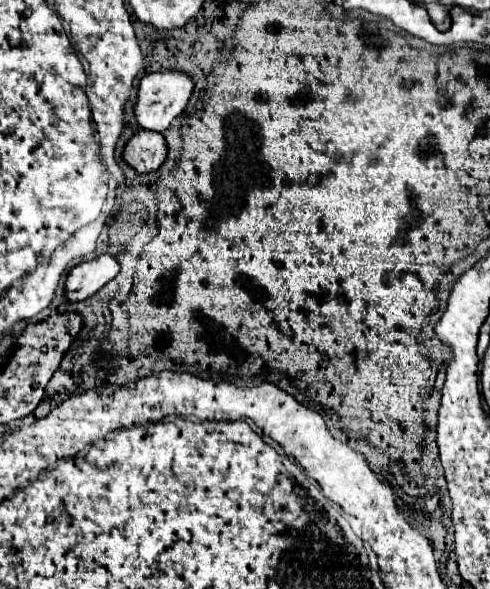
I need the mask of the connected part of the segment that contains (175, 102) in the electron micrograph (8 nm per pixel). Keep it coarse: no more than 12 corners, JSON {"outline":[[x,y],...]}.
{"outline":[[157,72],[139,82],[139,128],[163,134],[185,110],[193,80]]}

